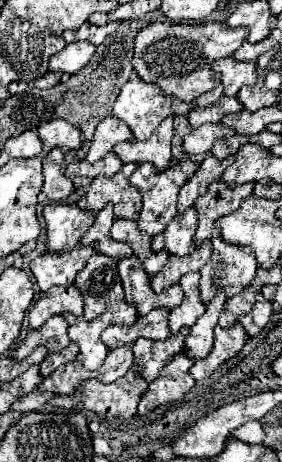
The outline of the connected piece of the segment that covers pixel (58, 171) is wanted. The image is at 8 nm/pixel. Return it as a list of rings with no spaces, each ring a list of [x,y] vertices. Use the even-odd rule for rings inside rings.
[[[54,148],[54,150],[44,158],[42,174],[44,174],[42,194],[44,194],[48,200],[62,202],[62,200],[66,200],[66,198],[72,194],[74,184],[72,184],[72,180],[64,174],[64,156],[62,156],[60,148]]]

